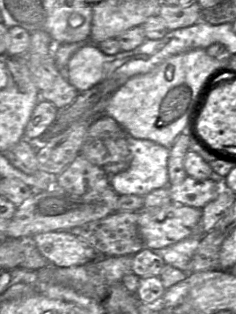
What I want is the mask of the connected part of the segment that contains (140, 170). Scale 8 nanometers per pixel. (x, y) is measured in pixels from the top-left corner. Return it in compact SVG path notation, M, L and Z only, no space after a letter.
M127 133L131 164L125 171L110 176L110 185L120 195L146 194L168 187L170 148L148 139L136 139Z

